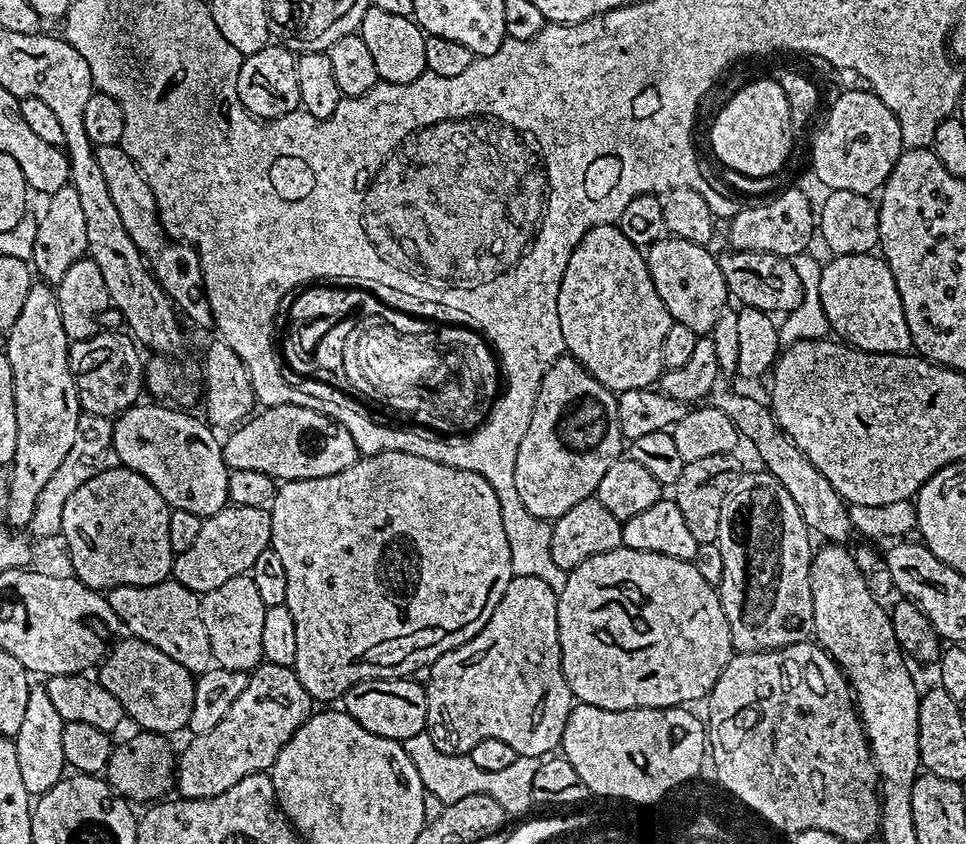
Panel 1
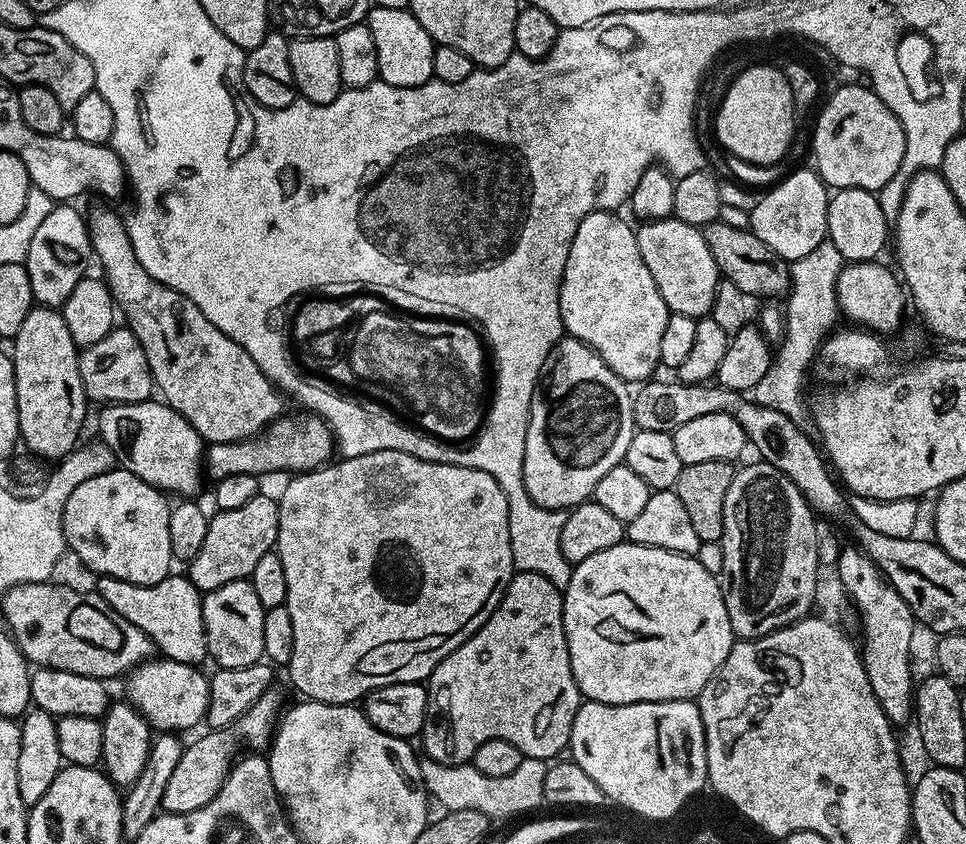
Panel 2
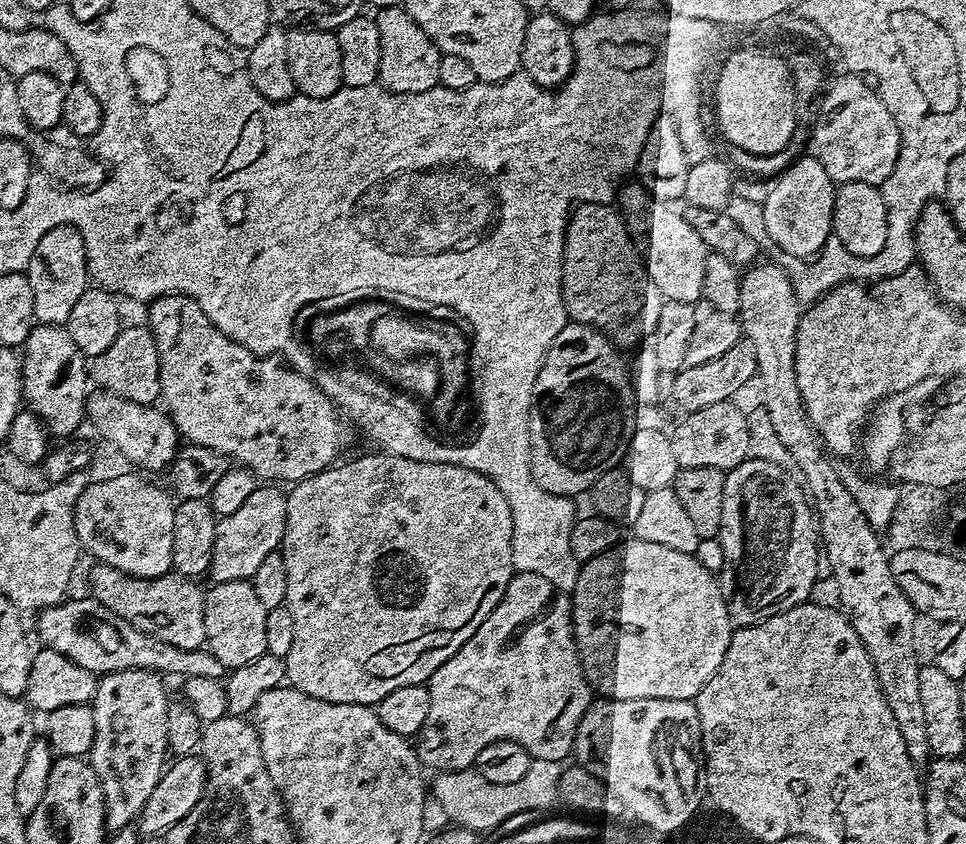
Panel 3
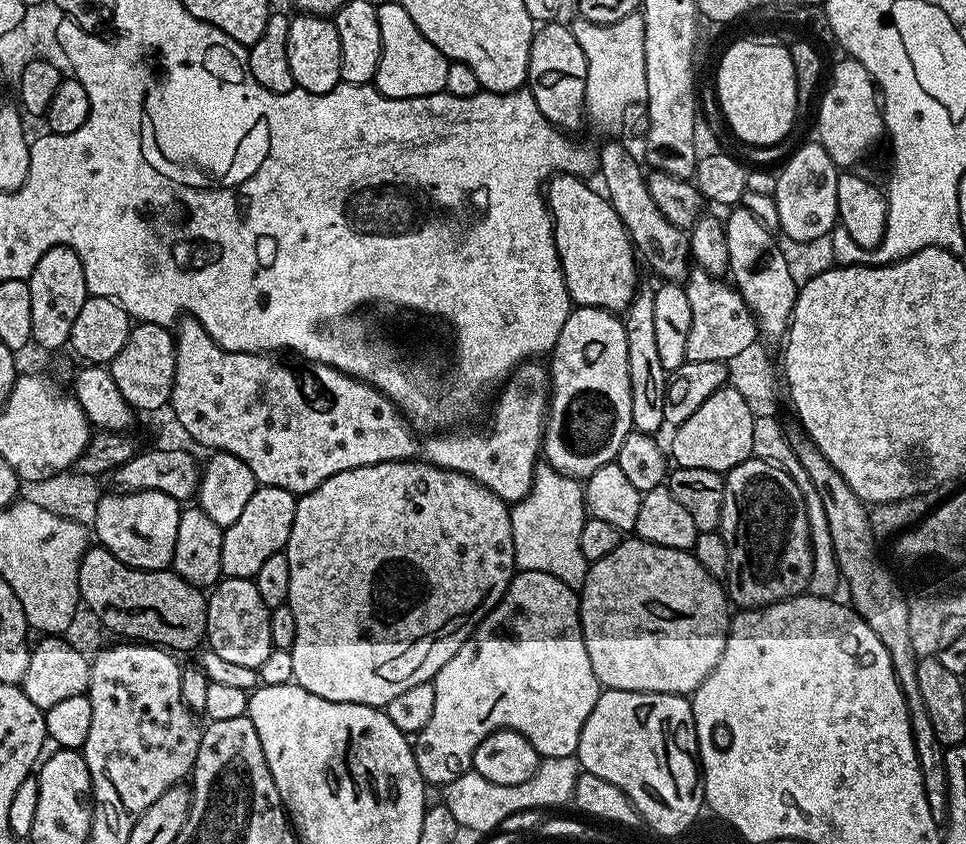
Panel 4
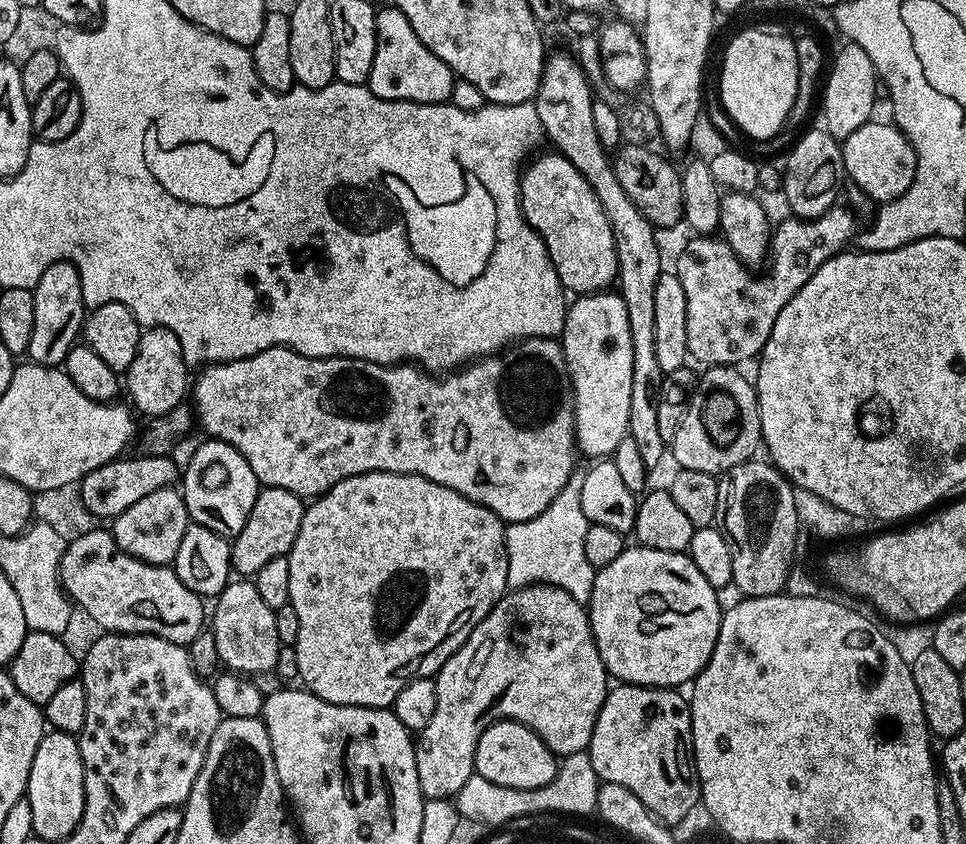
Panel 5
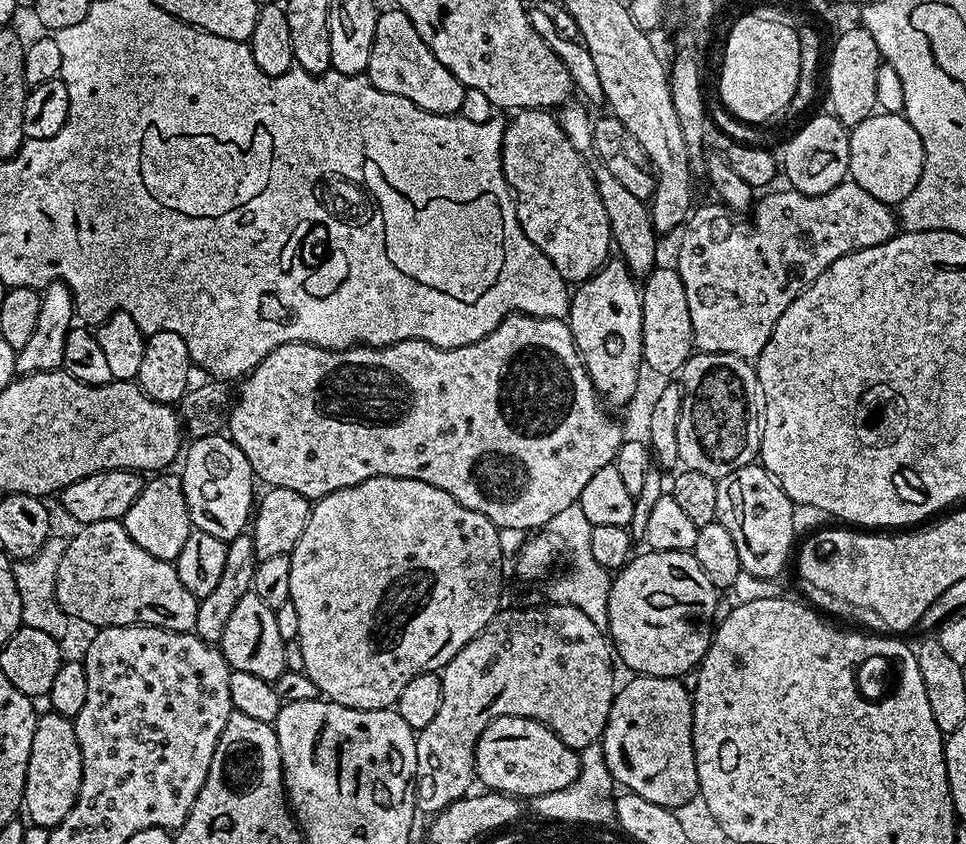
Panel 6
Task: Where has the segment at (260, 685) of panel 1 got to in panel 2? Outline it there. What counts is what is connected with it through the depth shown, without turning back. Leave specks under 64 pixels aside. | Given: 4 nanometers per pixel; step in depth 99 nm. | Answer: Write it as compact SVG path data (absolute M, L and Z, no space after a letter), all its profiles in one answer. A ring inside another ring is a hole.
M273 686L266 689L253 702L250 710L246 710L246 714L242 714L242 718L238 718L232 723L231 734L224 730L208 730L205 731L205 736L198 737L193 744L189 743L185 747L178 766L171 774L170 783L166 785L166 790L162 793L160 807L164 812L186 814L206 806L206 802L210 802L210 798L214 798L214 794L218 794L222 782L228 777L228 771L231 770L237 759L236 740L240 744L245 744L248 747L245 749L248 750L264 750L271 745L272 738L276 735L276 725L282 715L282 709L285 707L284 696L278 688Z

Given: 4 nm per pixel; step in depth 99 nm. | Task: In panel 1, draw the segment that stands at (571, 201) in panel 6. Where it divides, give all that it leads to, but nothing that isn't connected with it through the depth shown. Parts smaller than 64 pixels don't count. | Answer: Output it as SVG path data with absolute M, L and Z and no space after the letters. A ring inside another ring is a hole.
M603 224L594 226L578 242L574 254L570 254L570 262L566 262L566 274L562 274L562 286L558 290L558 322L562 326L562 338L567 355L573 356L595 380L602 382L610 391L617 394L626 390L638 390L639 388L651 388L659 381L665 371L664 363L660 361L660 351L662 350L662 338L666 338L666 330L674 323L672 315L666 310L662 298L658 298L658 290L654 290L654 282L648 273L648 261L645 253L636 248L626 234L620 232L616 224Z

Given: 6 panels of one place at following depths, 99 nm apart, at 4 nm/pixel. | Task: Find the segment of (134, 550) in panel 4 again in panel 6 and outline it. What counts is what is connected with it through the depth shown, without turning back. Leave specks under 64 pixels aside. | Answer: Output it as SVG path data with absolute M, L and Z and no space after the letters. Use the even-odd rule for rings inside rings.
M168 474L153 475L145 483L134 506L130 506L130 510L124 515L122 523L130 538L135 544L142 546L142 550L154 554L154 558L159 560L174 562L194 529L192 519L188 516L184 487L180 485L179 475L164 475Z

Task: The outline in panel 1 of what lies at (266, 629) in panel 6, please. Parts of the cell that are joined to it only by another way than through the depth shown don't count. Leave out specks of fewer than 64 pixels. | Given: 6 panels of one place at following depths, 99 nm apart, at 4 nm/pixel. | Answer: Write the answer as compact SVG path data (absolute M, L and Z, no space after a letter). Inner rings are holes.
M251 575L230 578L230 582L200 596L202 626L206 626L206 638L210 638L213 661L226 670L251 673L264 660L262 650L262 621L266 608Z

